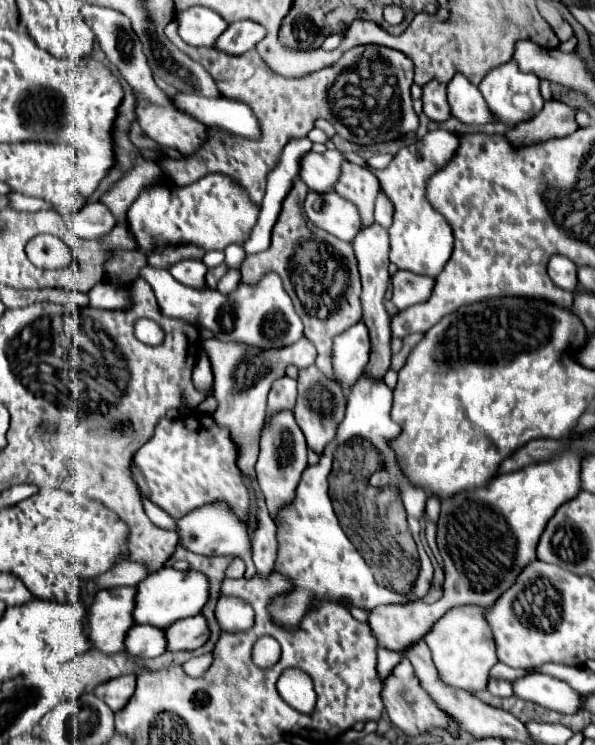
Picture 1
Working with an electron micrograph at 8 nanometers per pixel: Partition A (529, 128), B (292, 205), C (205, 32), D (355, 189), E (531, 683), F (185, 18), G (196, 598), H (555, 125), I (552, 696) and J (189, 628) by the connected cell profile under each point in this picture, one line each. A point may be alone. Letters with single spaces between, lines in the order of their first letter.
A H
B
C F
D
E I
G
J

